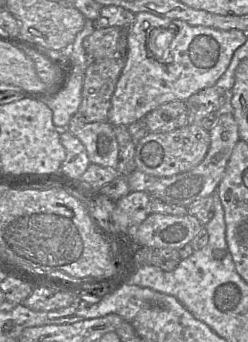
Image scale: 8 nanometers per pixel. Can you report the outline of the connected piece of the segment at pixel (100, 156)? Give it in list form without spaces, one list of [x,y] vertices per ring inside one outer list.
[[[77,112],[70,119],[67,130],[83,143],[90,163],[117,169],[119,146],[111,123],[85,122]]]

